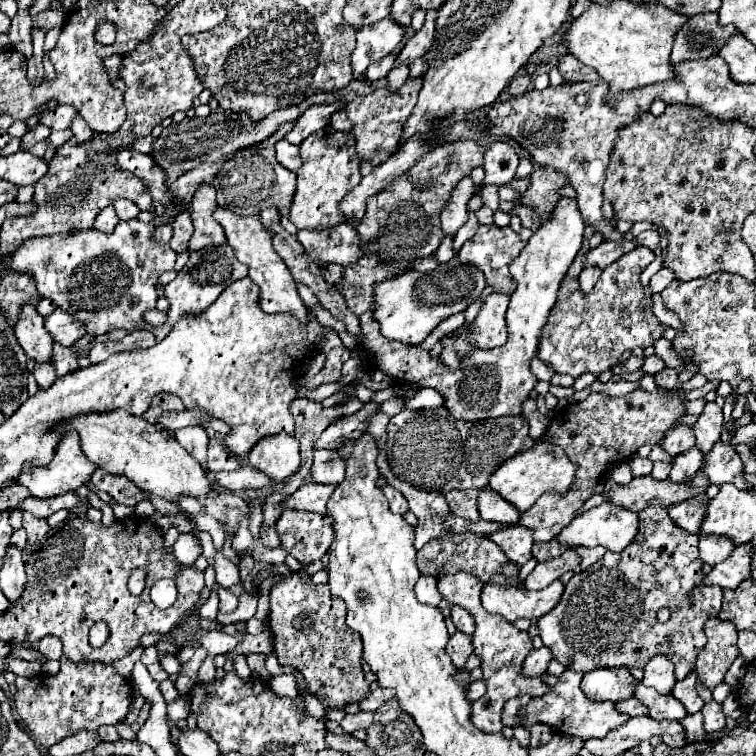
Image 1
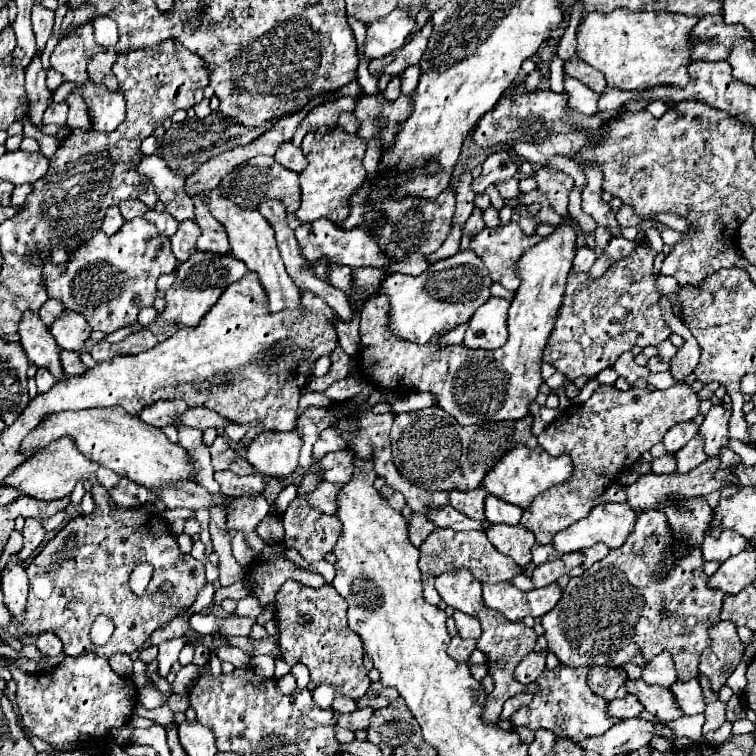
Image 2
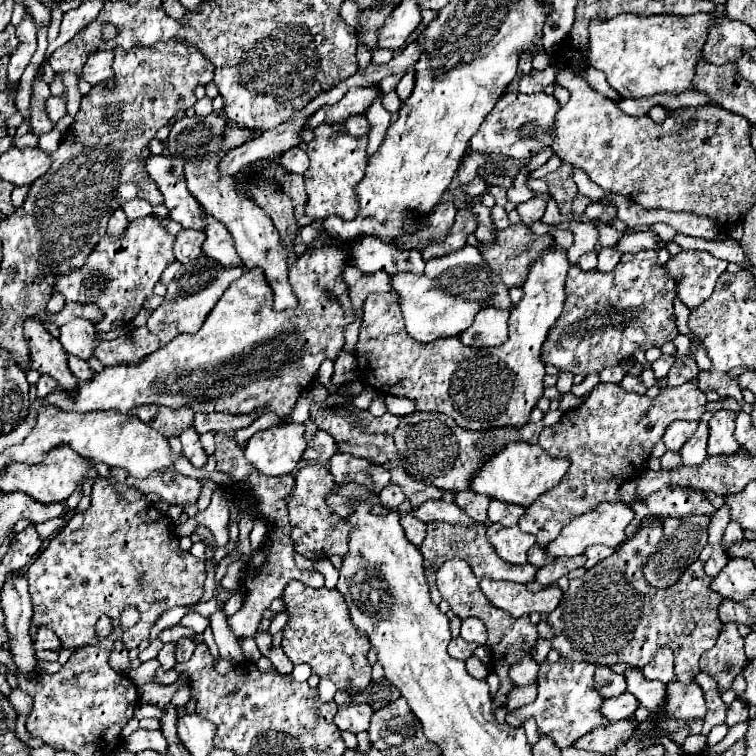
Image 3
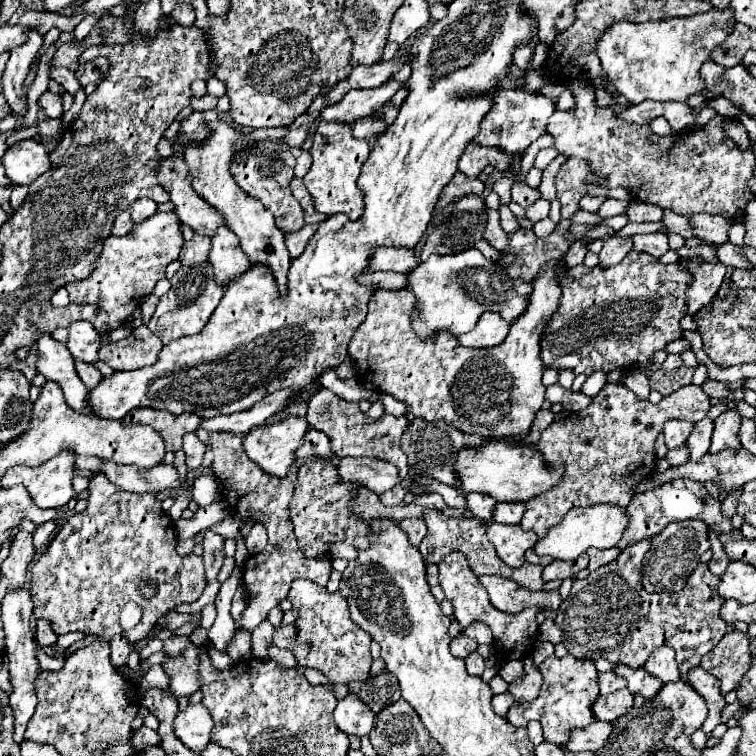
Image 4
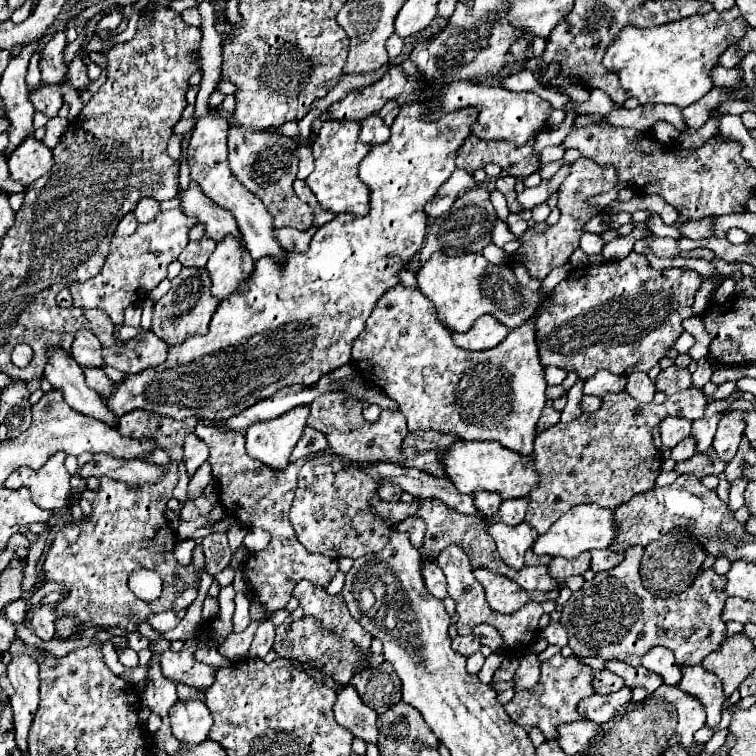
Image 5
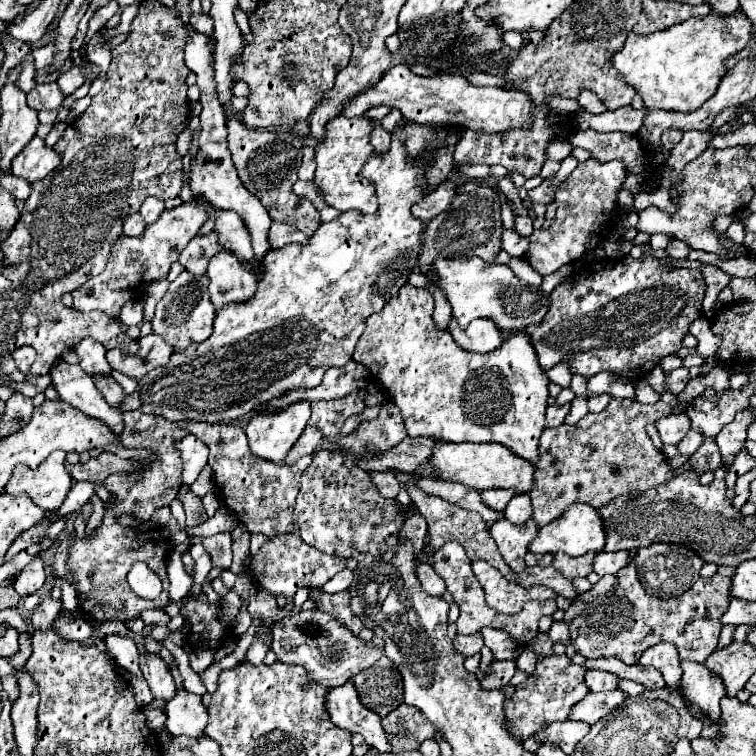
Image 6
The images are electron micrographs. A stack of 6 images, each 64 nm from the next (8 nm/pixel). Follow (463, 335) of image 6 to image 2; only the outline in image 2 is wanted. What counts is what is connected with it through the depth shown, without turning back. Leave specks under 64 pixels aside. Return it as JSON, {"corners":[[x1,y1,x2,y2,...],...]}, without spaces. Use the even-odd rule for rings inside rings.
{"corners":[[490,298,482,304,472,316,468,330,464,334,464,346,468,348,484,348,494,350,504,346,508,340,506,318,508,318,510,302,502,298]]}

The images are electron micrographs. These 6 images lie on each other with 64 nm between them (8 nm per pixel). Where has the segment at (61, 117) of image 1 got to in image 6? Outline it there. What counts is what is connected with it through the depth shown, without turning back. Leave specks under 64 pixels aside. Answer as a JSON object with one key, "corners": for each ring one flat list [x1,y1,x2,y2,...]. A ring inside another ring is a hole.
{"corners":[[50,82,50,84,40,84,40,86,34,86,28,94,26,94,26,102,30,108,34,110,54,110,60,106,60,102,64,100,60,88,56,82]]}

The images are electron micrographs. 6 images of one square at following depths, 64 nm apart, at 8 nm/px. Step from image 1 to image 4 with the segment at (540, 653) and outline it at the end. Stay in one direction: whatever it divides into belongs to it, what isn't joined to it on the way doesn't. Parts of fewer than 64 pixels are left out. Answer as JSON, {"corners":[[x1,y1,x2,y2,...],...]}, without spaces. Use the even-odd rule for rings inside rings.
{"corners":[[510,660,510,662,506,662,506,664,498,670,498,676,504,678,508,684,514,682,516,678,522,678,522,676,524,676,524,664,522,664,522,660]]}

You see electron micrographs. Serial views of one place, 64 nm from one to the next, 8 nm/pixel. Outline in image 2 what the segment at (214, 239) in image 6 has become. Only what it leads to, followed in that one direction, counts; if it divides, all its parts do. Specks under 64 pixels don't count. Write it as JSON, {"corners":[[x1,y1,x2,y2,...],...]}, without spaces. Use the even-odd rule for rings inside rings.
{"corners":[[182,222,180,224,178,232,170,238,172,240,172,252,174,252,178,262,184,262,186,258,190,258,196,252,198,236,200,236,198,224,192,224,192,222]]}

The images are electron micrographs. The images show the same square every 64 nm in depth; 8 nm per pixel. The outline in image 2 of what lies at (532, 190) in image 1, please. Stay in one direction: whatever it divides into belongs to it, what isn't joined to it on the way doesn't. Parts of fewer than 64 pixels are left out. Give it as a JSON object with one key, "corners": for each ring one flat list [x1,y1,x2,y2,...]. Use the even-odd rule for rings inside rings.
{"corners":[[540,168,536,172,536,182,538,182,538,190,542,190,548,196,550,206,560,216,564,216,568,212,568,194,574,188,574,180,564,172]]}

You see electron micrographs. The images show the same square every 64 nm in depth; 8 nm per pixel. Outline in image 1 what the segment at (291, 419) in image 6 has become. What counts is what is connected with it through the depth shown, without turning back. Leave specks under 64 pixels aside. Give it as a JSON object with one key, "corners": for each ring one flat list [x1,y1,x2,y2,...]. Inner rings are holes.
{"corners":[[264,436,254,444,254,448,248,452,250,466,262,470,272,480,286,480,294,472,298,472,300,466,300,452,298,452,298,438,296,436]]}

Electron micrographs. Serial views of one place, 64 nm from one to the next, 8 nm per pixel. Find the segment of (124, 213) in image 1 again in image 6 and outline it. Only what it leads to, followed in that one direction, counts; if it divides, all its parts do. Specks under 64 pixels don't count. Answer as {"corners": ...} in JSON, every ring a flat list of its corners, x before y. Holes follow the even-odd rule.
{"corners":[[146,198,140,208,140,214,146,224,156,222,162,212,164,212,164,200,158,200,158,198]]}

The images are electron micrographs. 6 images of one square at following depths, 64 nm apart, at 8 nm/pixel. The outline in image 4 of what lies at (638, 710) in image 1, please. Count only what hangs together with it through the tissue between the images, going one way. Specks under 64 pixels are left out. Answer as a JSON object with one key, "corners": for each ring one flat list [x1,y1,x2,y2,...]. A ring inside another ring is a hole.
{"corners":[[626,688,610,696,598,696,598,700,594,700,594,718,602,722,612,722,630,710,632,710,632,694]]}

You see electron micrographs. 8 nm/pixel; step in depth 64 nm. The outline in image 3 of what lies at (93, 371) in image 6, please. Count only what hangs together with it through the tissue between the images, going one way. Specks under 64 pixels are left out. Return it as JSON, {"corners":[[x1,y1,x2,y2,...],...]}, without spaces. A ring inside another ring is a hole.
{"corners":[[76,318,60,328,60,344,68,354,74,354,82,360,92,358,94,354,94,340,96,340,96,328,90,320]]}

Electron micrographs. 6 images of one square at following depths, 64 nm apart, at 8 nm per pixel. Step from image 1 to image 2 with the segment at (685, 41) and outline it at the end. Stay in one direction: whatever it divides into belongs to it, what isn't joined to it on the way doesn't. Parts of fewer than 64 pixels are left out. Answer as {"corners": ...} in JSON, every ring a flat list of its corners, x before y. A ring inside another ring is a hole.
{"corners":[[722,14,704,16,696,26,690,42,694,44,692,60,718,62,726,60,736,40,750,40,750,32,742,24,724,24]]}

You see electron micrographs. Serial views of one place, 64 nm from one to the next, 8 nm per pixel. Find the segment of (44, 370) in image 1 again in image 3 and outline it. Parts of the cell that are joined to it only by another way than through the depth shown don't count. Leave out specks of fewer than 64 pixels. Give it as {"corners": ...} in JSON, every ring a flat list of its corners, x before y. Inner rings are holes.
{"corners":[[42,376,36,386,38,386,38,398,46,398,48,392,56,392,58,390,58,382,54,378,50,378,50,376]]}

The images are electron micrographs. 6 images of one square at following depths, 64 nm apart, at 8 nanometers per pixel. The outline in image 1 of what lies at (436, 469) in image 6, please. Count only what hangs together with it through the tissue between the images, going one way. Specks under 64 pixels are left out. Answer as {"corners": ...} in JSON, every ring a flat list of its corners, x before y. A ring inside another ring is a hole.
{"corners":[[536,442,534,448,520,452,518,456,512,456,512,460,506,460,506,464,502,464,488,482,488,488,492,488,494,492,498,492,504,500,508,500,510,504,514,504,520,512,526,512,544,492,556,490,560,494,564,494,576,474,576,464,568,460,566,452,562,452,562,448,554,448,552,444,544,444,544,442]]}

